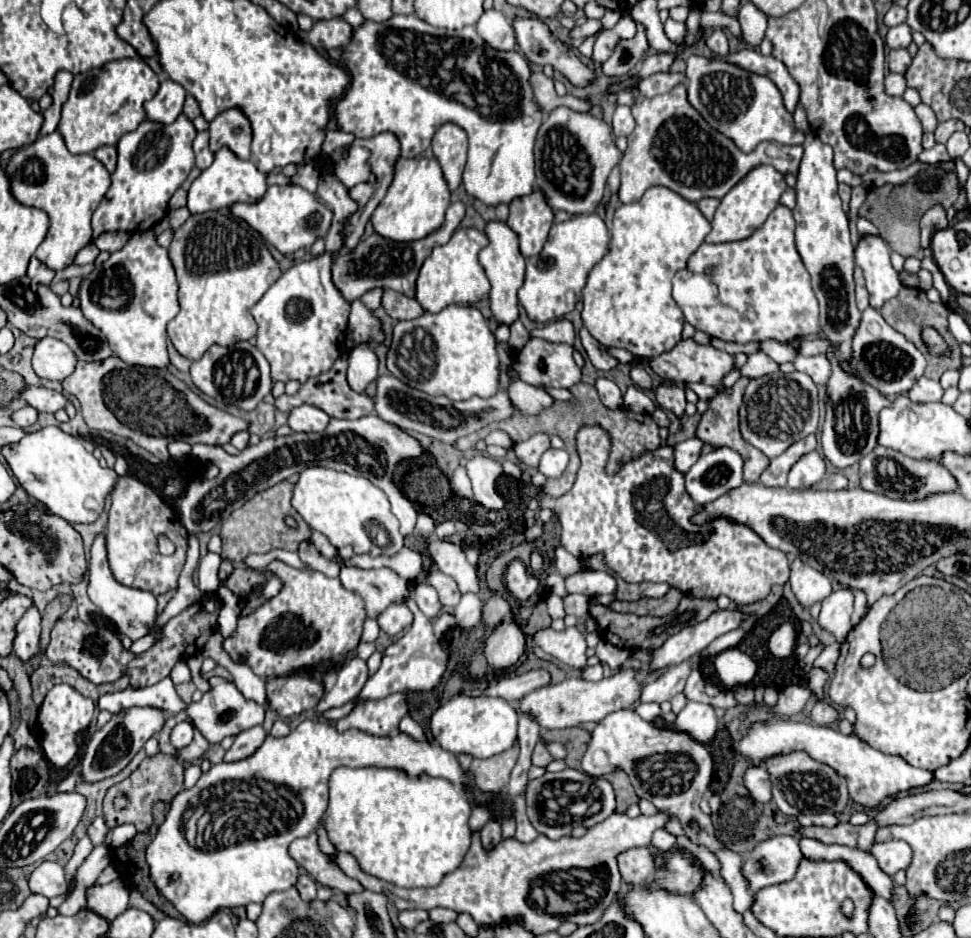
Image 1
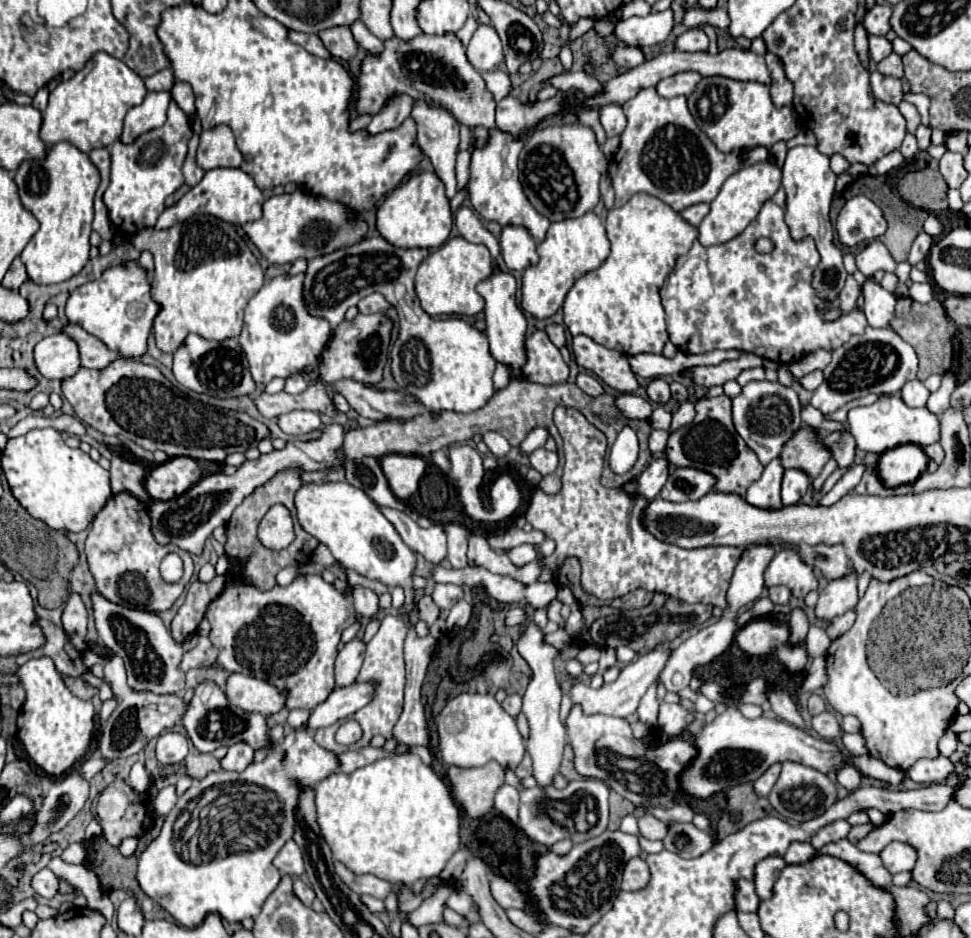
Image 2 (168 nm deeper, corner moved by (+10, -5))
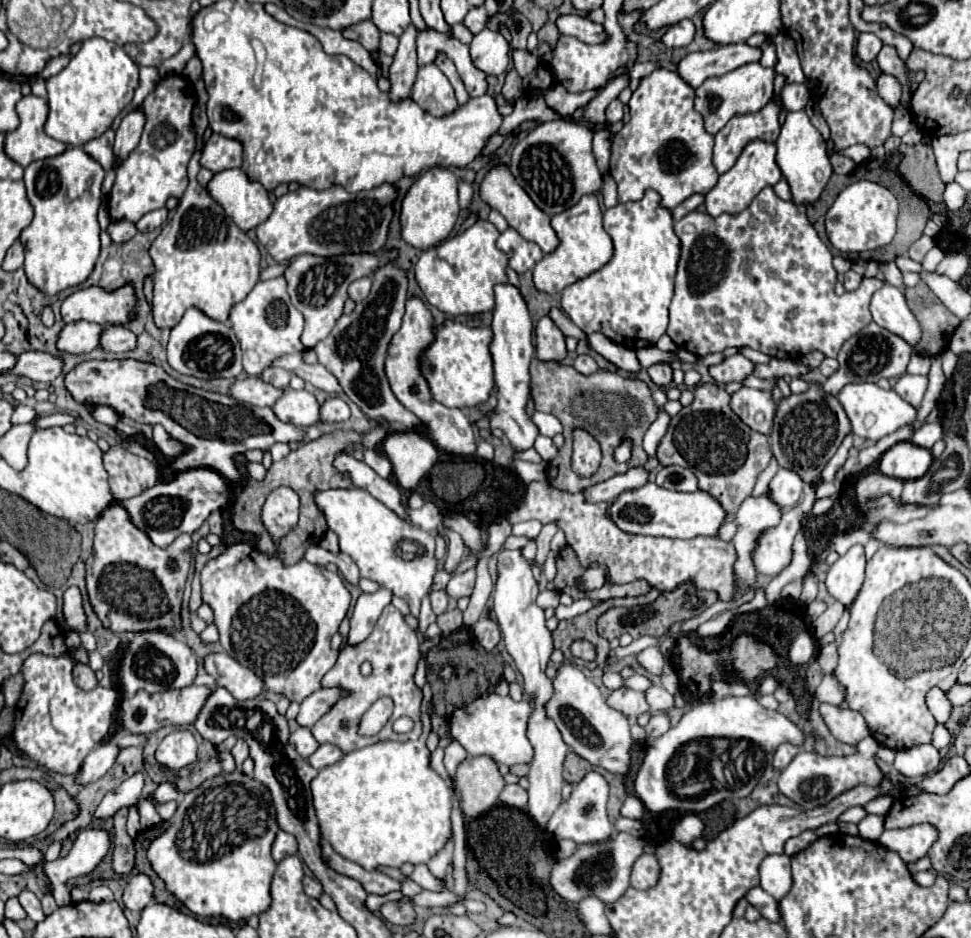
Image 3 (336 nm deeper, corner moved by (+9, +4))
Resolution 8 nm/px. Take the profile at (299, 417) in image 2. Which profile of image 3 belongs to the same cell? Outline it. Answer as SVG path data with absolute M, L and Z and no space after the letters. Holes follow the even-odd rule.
M285 387L273 405L273 411L283 423L293 423L299 427L309 427L319 421L319 403L315 395L305 389L295 391L291 387Z

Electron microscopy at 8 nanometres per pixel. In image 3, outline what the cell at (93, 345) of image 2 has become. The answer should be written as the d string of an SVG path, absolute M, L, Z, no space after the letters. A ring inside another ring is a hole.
M111 325L101 335L101 349L103 351L131 351L137 347L137 335L121 325Z

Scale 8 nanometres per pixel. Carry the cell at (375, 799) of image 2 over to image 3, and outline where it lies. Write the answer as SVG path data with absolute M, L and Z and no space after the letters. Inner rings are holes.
M427 733L417 741L377 741L365 749L345 753L341 761L323 767L311 781L321 837L327 839L341 857L365 869L377 869L379 865L401 867L403 863L429 863L429 859L443 849L451 835L451 789L447 781L431 769L431 751L425 741Z

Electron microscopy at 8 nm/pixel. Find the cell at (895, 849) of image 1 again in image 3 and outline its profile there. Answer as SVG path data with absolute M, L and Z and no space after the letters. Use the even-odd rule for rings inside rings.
M919 823L907 829L885 829L879 837L879 843L891 851L897 851L905 863L925 857L933 841L937 841L937 829L929 823Z

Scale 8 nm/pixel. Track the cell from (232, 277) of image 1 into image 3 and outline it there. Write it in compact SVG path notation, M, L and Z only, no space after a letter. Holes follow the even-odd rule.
M201 77L195 81L197 107L193 111L197 131L197 151L189 161L189 187L179 201L179 207L171 213L169 223L151 245L151 259L155 263L153 275L153 317L157 327L175 327L189 307L201 309L207 317L225 323L233 303L243 301L245 293L259 281L259 249L257 245L225 215L223 207L197 183L199 153L203 145L203 131L207 129L205 101L207 89Z

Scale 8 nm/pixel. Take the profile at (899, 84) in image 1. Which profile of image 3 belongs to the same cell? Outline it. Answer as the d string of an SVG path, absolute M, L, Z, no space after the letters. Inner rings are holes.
M881 75L877 81L879 95L887 101L889 107L897 109L901 103L901 83L893 75Z

